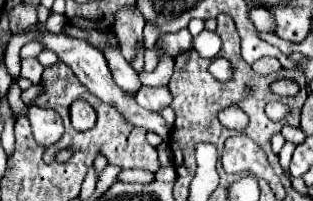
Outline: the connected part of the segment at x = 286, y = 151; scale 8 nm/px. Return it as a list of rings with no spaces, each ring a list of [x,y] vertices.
[[[285,143],[285,145],[283,145],[283,149],[281,149],[279,153],[280,165],[283,169],[283,174],[287,178],[290,178],[289,165],[291,163],[293,149],[295,149],[295,145],[291,145],[291,143]]]

